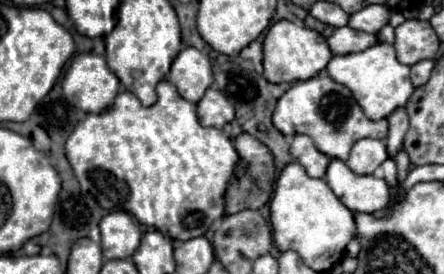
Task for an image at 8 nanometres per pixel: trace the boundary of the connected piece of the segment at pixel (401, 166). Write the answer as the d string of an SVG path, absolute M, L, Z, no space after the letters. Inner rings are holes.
M398 150L398 152L392 156L392 160L394 160L396 166L398 166L398 180L404 182L406 174L408 174L408 166L410 166L410 158L408 158L406 150Z

